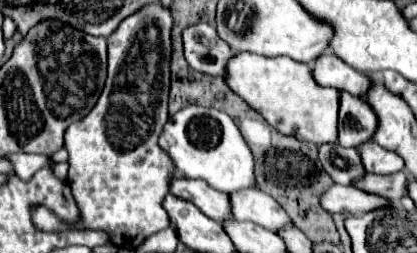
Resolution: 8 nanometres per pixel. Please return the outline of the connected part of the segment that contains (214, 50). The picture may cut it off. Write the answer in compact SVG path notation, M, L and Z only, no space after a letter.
M205 22L185 28L183 46L185 46L187 62L197 72L211 74L211 76L225 76L227 64L235 56L229 44L225 44L219 38L215 26Z

